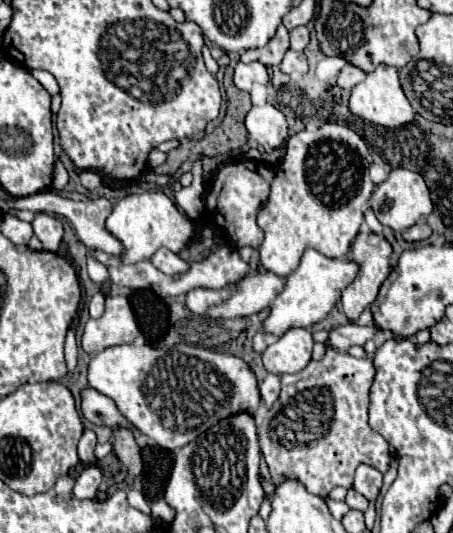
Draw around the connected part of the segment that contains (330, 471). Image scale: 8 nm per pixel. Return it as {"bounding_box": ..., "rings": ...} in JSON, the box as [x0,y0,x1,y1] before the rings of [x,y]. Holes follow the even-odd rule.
{"bounding_box":[258,348,390,496],"rings":[[[328,348],[322,360],[318,362],[312,360],[304,370],[296,374],[284,374],[280,380],[282,380],[280,398],[270,408],[268,416],[260,420],[258,424],[262,456],[266,458],[266,464],[270,470],[270,482],[274,486],[284,484],[284,480],[300,480],[300,484],[304,484],[304,488],[310,494],[328,496],[328,492],[336,486],[344,486],[344,488],[352,486],[354,470],[362,462],[376,466],[380,472],[388,470],[388,462],[390,462],[388,442],[368,424],[368,404],[370,404],[368,390],[374,380],[374,366],[370,358],[354,358],[348,352],[336,352]],[[314,386],[328,388],[332,394],[332,400],[334,400],[332,426],[322,440],[314,440],[306,446],[294,446],[288,450],[278,442],[278,436],[272,430],[270,420],[280,412],[282,406],[288,404],[288,400],[294,394],[306,388],[314,388]]]}

